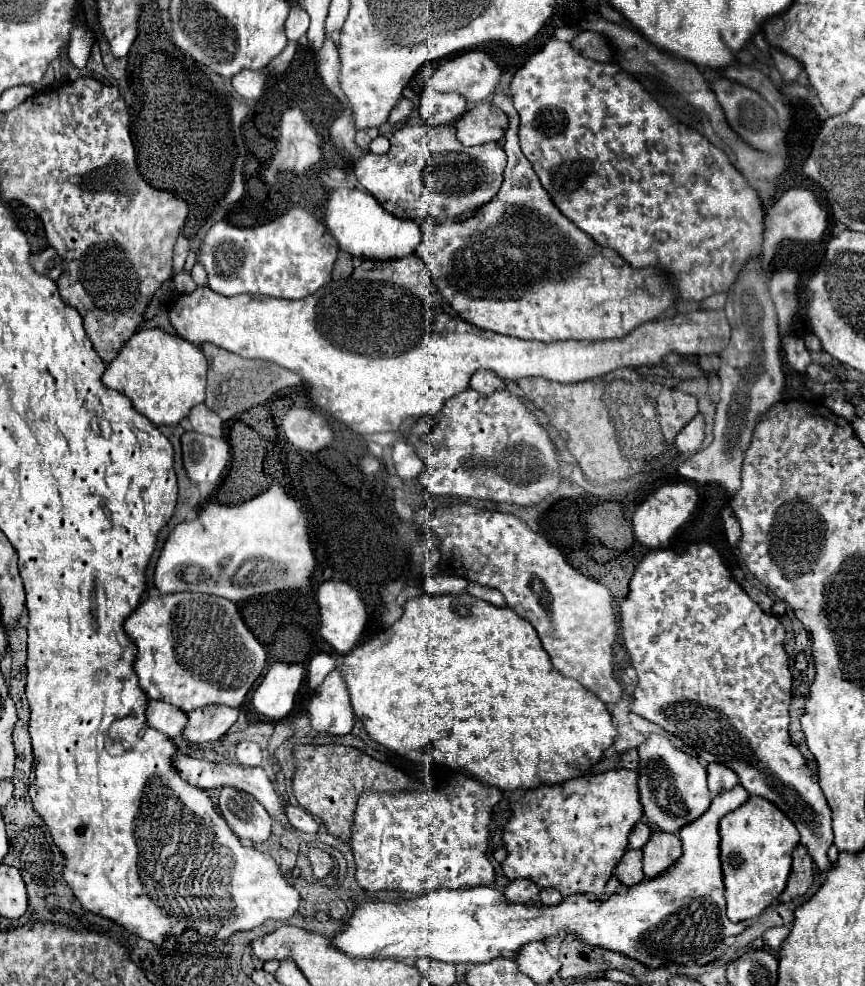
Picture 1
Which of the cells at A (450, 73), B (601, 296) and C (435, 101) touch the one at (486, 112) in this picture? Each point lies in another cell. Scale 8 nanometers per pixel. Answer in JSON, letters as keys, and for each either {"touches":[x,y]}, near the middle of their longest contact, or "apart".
{"A":{"touches":[477,103]},"B":{"touches":[506,116]},"C":{"touches":[460,116]}}

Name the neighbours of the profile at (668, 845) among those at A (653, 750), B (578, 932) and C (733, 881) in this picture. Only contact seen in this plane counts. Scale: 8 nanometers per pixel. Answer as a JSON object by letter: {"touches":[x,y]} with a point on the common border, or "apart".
{"A":{"touches":[668,832]},"B":{"touches":[673,862]},"C":"apart"}

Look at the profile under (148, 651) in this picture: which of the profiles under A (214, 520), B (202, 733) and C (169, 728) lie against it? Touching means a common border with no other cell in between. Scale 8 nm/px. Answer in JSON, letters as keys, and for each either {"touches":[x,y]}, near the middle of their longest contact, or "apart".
{"A":{"touches":[203,593]},"B":{"touches":[215,704]},"C":{"touches":[170,704]}}

